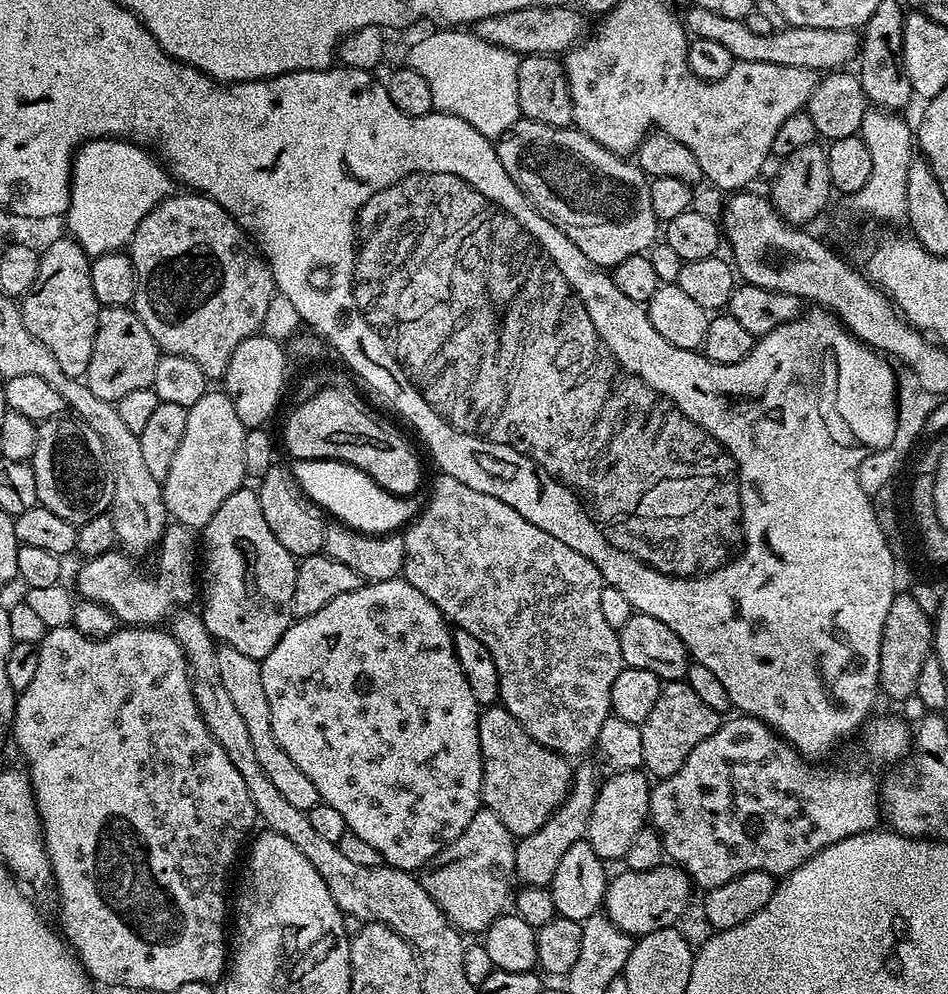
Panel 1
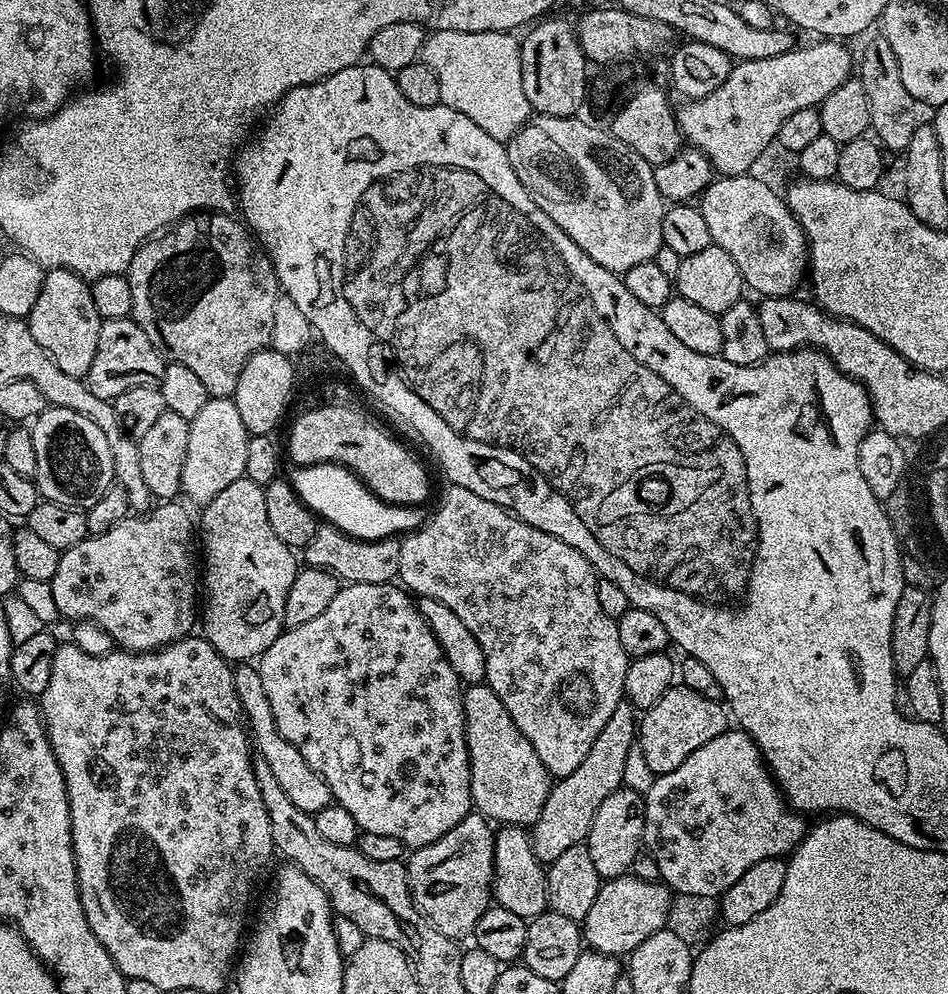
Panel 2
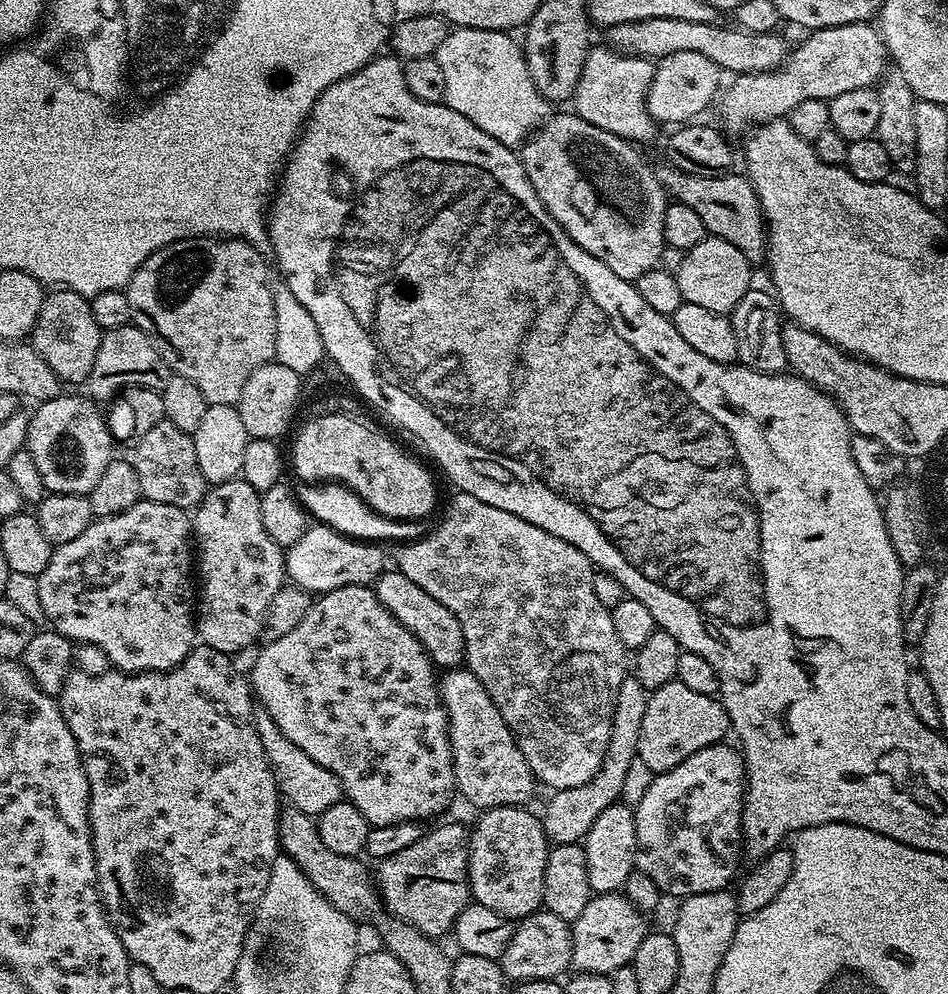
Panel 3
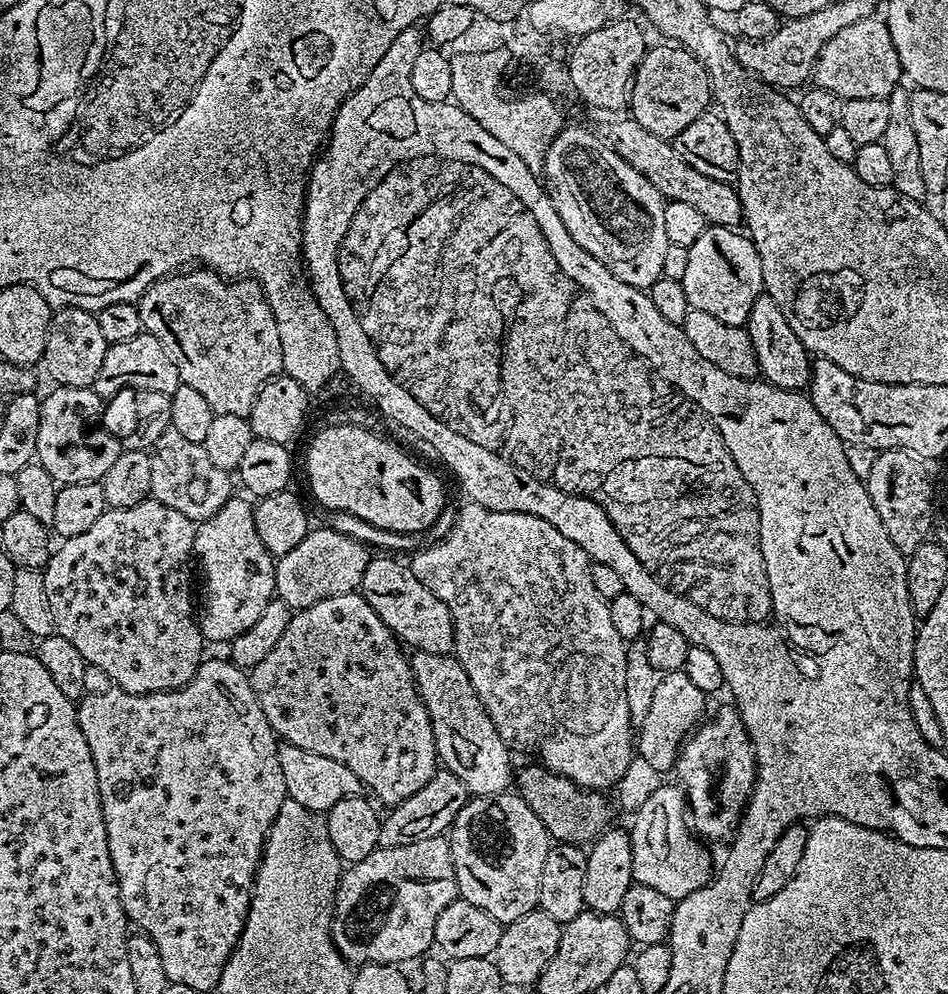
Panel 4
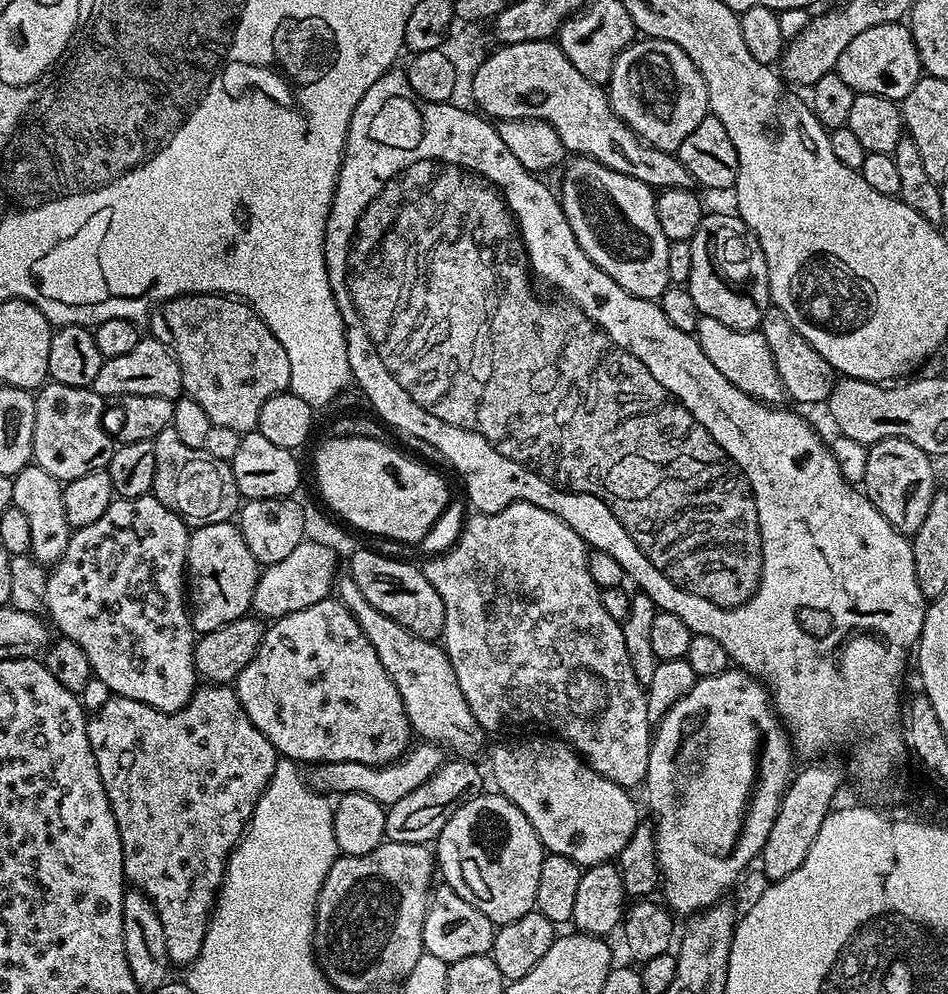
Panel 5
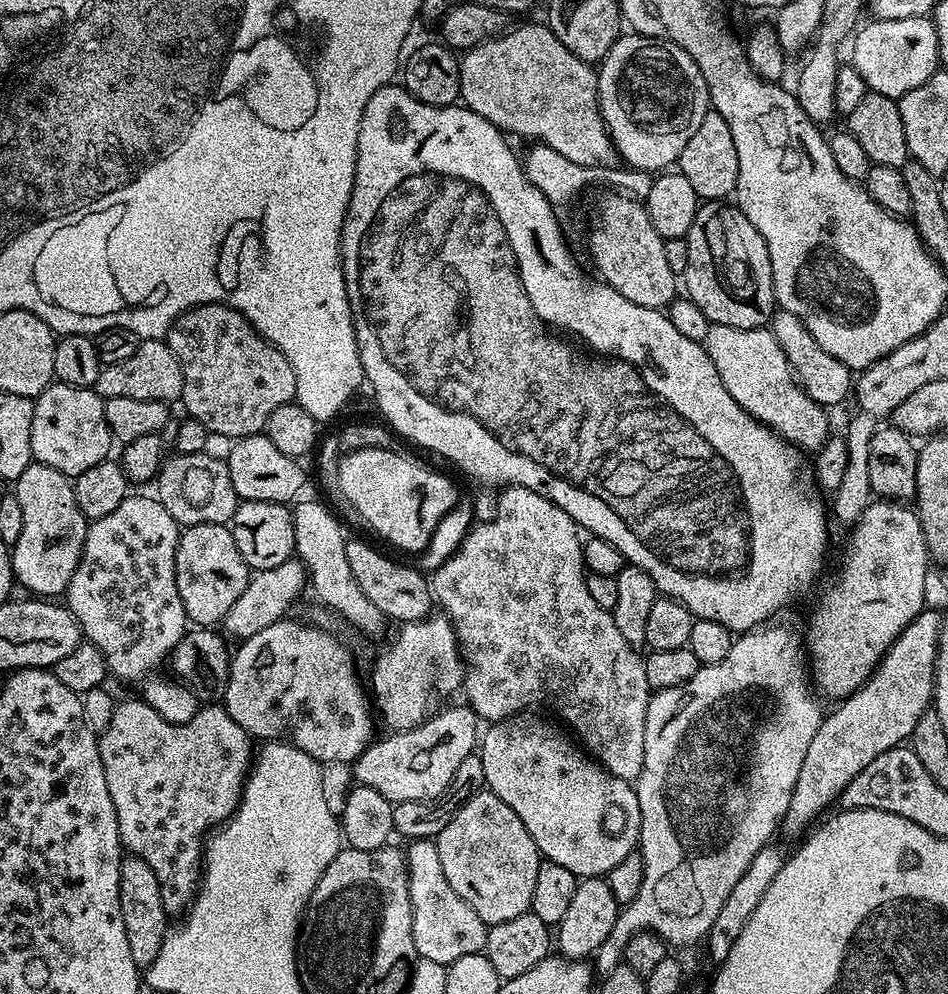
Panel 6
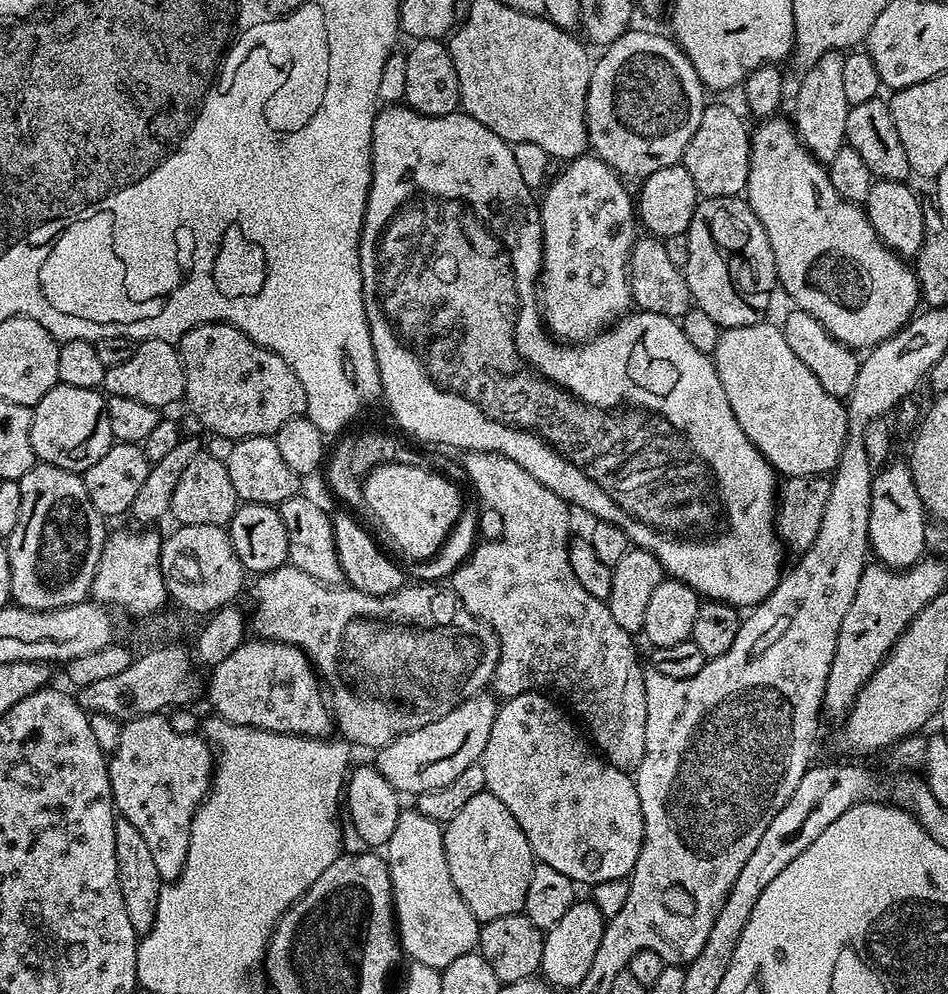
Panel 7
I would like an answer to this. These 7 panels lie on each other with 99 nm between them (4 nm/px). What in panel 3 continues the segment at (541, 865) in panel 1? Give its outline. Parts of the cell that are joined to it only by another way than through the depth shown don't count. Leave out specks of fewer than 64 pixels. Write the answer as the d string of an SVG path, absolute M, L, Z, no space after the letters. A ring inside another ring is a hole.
M635 674L625 675L622 686L618 686L618 698L614 706L614 722L612 723L612 733L608 739L608 749L606 750L606 758L602 762L602 766L598 770L598 774L594 774L594 778L590 778L590 782L582 782L582 786L574 786L573 788L561 788L553 791L552 796L548 800L548 805L542 811L542 819L544 821L544 833L548 836L549 841L553 845L558 844L578 844L583 841L584 836L594 826L594 818L598 818L598 814L602 814L602 810L606 810L606 806L617 803L623 794L625 785L626 772L637 757L638 750L638 734L642 734L642 717L646 715L646 706L650 692L642 686L642 682Z

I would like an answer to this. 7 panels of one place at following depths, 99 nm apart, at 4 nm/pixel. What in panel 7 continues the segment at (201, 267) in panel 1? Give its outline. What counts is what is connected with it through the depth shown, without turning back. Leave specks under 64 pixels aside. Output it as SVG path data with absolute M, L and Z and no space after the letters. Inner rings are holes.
M199 324L190 329L178 341L186 386L184 400L196 420L213 436L230 438L234 442L251 436L275 437L276 432L286 422L306 413L306 390L298 382L298 374L286 366L278 354L258 346L242 330L233 324Z

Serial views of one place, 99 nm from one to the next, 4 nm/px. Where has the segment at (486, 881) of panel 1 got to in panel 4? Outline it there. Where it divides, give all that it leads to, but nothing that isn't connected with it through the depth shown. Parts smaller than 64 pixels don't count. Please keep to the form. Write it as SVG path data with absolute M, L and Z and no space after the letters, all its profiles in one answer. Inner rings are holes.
M444 836L434 838L422 838L422 842L410 842L410 846L394 846L393 848L375 848L362 862L349 864L343 869L342 875L336 886L336 901L332 907L332 941L341 956L348 961L349 965L359 966L362 964L394 964L403 965L403 960L419 961L436 943L436 927L438 926L438 914L446 910L458 899L456 891L456 875L454 874L454 862L452 861L452 846Z

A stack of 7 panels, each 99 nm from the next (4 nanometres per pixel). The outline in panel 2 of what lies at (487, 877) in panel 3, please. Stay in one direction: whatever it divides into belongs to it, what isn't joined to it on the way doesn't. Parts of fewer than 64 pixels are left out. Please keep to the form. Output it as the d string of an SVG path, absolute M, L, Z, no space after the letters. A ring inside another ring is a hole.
M504 826L495 833L495 838L496 869L492 875L495 903L526 921L549 911L548 873L545 865L532 857L531 835L523 827Z

